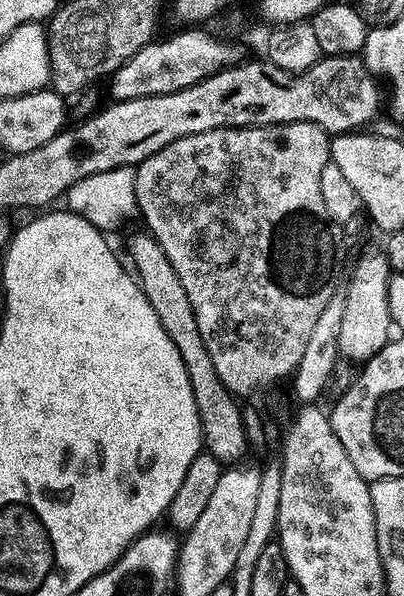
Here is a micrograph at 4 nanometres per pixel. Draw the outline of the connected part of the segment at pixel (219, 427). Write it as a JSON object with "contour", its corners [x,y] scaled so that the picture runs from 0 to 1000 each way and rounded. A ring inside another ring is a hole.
{"contour":[[[371,391],[339,393],[319,403],[319,430],[334,446],[347,483],[361,493],[364,505],[379,513],[381,523],[399,537],[418,567],[426,567],[428,577],[438,581],[441,592],[448,594],[450,606],[458,607],[460,624],[468,628],[483,674],[488,674],[490,698],[498,701],[500,725],[505,728],[505,750],[515,763],[537,768],[542,779],[552,784],[584,784],[594,780],[611,758],[614,748],[621,748],[619,733],[611,730],[609,706],[604,693],[597,695],[584,666],[547,641],[545,629],[537,628],[535,614],[507,582],[505,567],[498,564],[498,554],[490,552],[488,534],[478,525],[478,513],[468,503],[468,493],[458,488],[458,480],[448,475],[448,466],[438,465],[438,456],[428,443],[418,440],[406,416],[391,403]]]}

